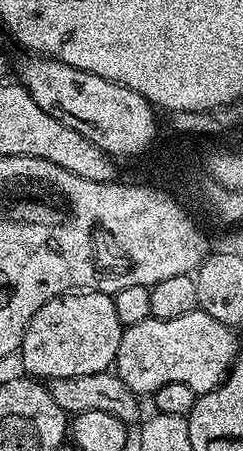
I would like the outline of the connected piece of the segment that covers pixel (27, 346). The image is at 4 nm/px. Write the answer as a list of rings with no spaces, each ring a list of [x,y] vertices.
[[[72,291],[54,297],[29,323],[23,336],[21,358],[28,374],[48,382],[70,376],[97,375],[114,366],[124,326],[117,319],[113,296],[98,291]]]

